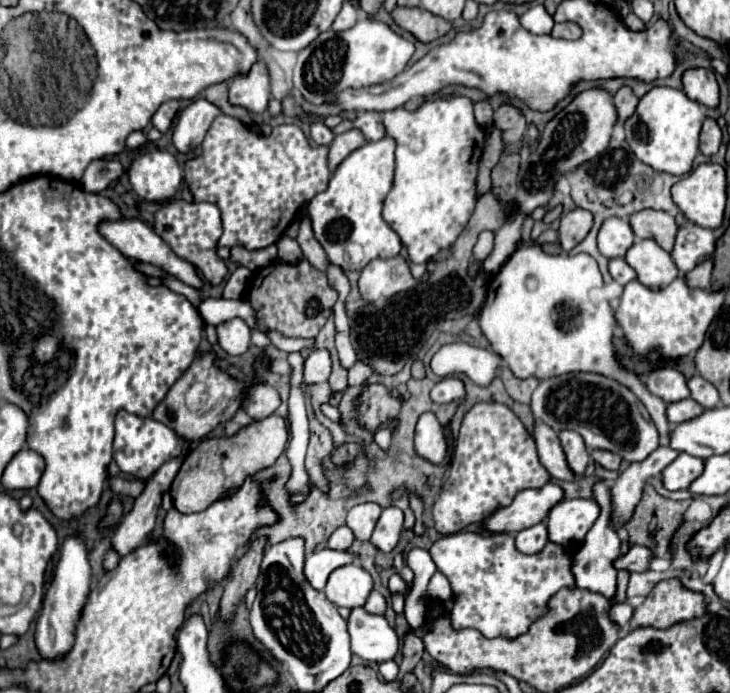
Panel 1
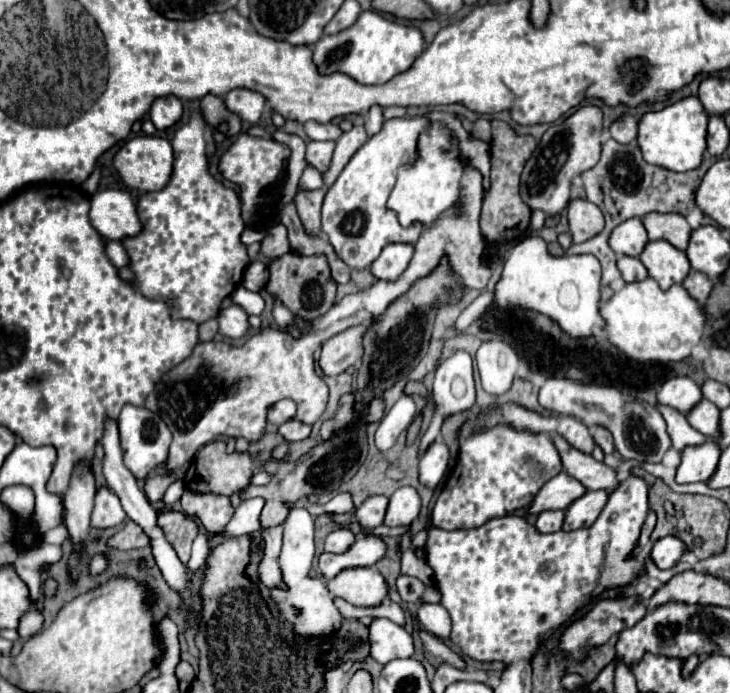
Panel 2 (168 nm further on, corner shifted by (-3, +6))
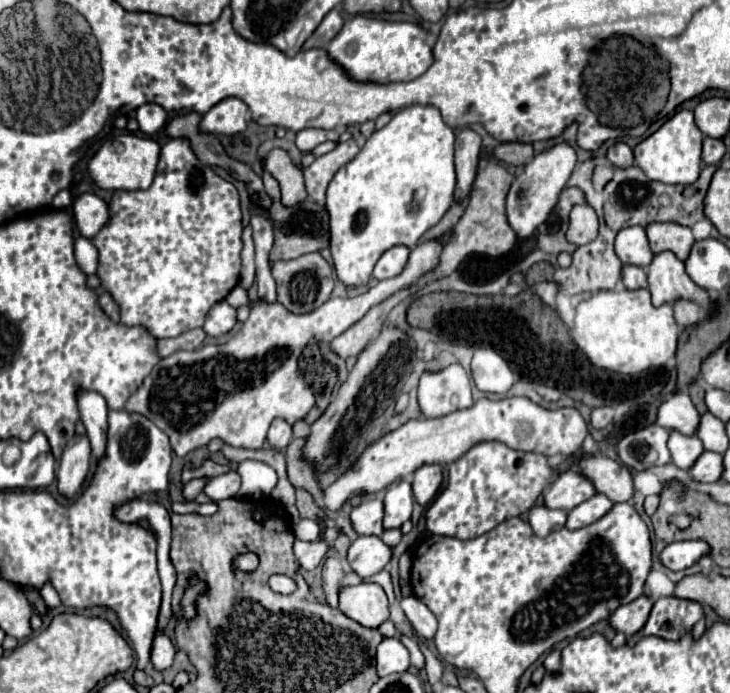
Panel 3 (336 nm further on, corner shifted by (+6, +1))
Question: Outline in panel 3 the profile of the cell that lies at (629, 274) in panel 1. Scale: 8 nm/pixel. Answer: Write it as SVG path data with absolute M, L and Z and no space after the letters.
M626 265L624 271L622 271L622 283L626 285L626 289L642 289L642 287L648 287L646 271L642 267Z

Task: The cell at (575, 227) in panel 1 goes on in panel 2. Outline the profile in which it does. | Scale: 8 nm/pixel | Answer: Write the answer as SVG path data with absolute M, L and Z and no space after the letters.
M571 200L567 216L573 242L585 242L603 230L601 210L587 200Z

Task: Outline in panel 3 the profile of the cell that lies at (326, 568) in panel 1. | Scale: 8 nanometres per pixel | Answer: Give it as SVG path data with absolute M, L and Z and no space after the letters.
M374 535L358 537L348 549L348 563L360 577L370 577L382 571L392 559L392 549Z

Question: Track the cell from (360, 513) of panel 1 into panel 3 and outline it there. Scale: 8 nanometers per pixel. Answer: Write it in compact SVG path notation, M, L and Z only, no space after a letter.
M366 499L358 507L352 509L350 519L358 535L382 535L382 517L384 517L384 505L382 499Z

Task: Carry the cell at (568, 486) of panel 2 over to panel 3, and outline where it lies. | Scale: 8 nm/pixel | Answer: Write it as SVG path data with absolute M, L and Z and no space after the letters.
M570 469L566 473L560 473L558 479L546 489L544 505L550 509L572 511L576 505L584 503L594 495L596 489L592 481L580 469Z

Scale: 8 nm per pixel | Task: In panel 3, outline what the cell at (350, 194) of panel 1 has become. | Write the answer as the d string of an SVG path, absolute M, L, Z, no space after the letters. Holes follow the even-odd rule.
M412 105L400 109L384 129L374 131L366 139L366 145L360 149L360 153L348 165L344 165L330 181L326 193L326 209L330 213L330 251L334 257L334 269L338 279L346 287L368 285L372 269L380 255L396 245L414 247L416 241L430 227L434 227L452 207L454 191L454 131L442 121L438 109L434 109L432 105ZM420 187L426 187L426 197L418 201L416 209L412 209L412 195Z

